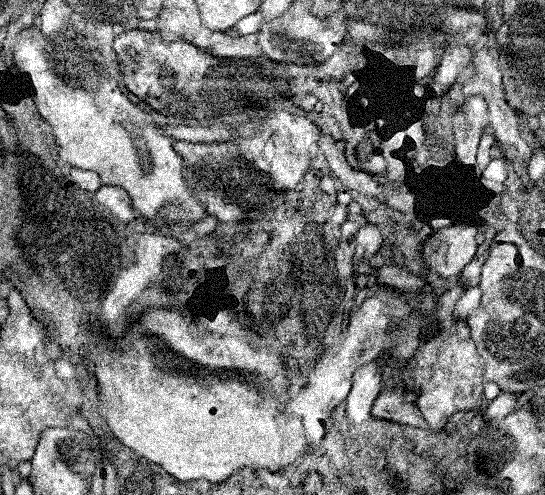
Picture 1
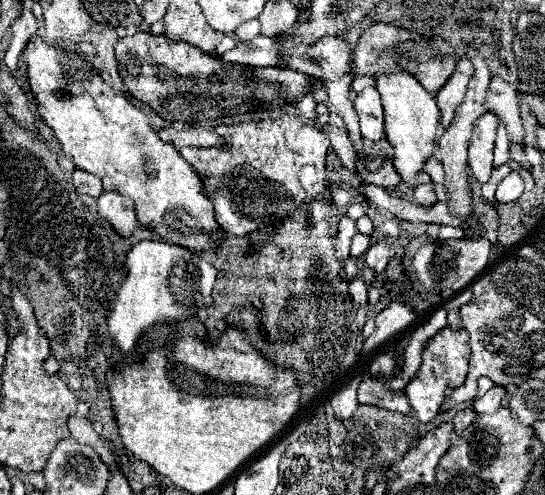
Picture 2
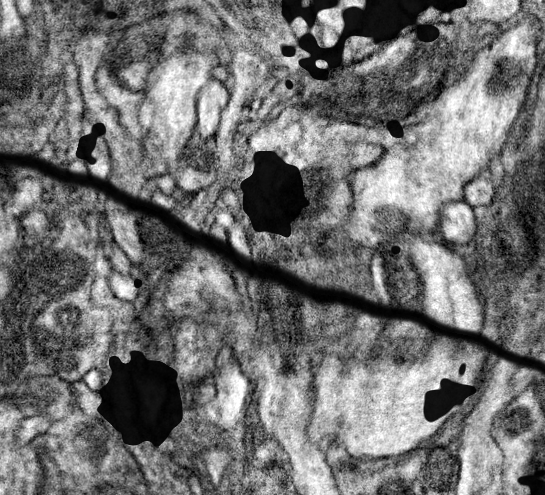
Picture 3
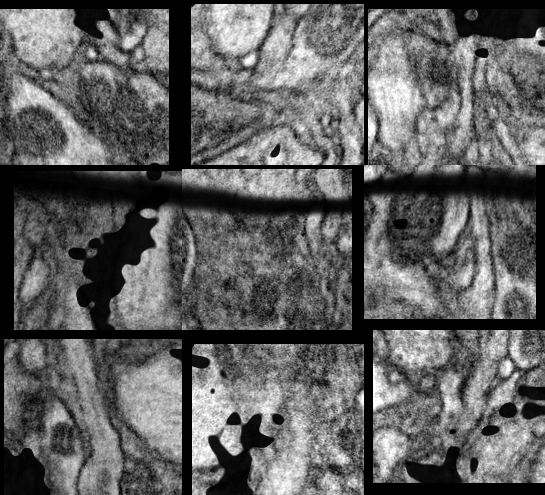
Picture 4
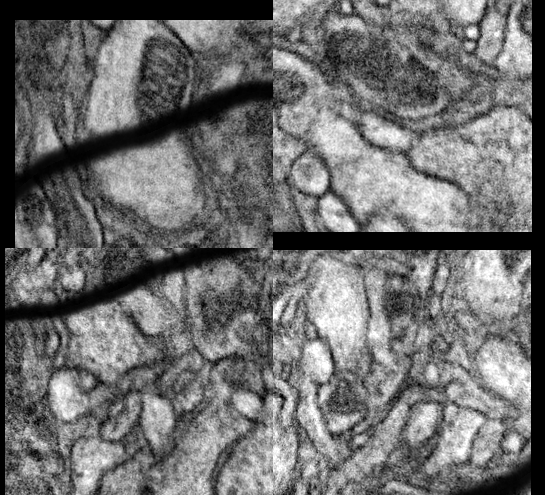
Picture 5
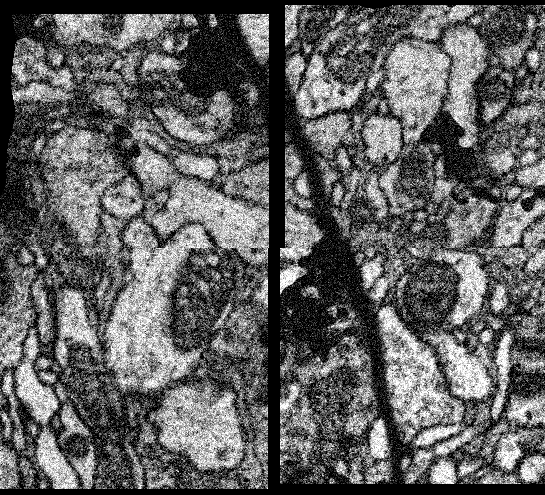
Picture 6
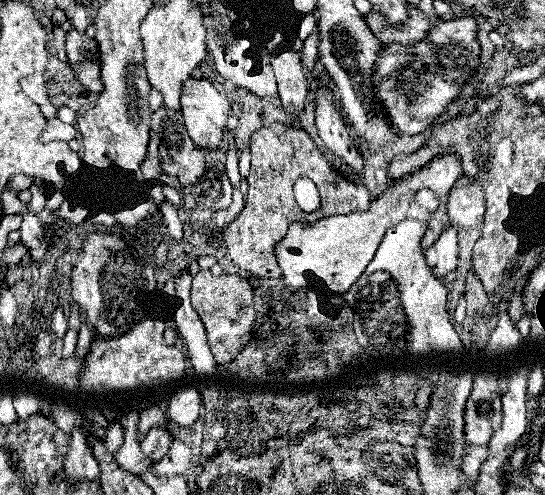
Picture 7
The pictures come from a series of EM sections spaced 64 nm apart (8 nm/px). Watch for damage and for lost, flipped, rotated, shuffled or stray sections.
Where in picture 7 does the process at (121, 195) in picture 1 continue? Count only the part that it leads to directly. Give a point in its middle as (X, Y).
(441, 258)

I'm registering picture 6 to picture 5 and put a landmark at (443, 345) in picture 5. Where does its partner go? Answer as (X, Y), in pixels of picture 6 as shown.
(524, 133)

